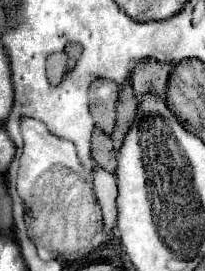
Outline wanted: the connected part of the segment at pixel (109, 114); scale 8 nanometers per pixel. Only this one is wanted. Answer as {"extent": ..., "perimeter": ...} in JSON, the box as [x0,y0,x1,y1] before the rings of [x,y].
{"extent":[89,81,117,135],"perimeter":[[[95,81],[89,89],[91,93],[91,113],[97,123],[97,127],[105,133],[111,135],[115,127],[115,103],[117,103],[117,85],[111,81]]]}

